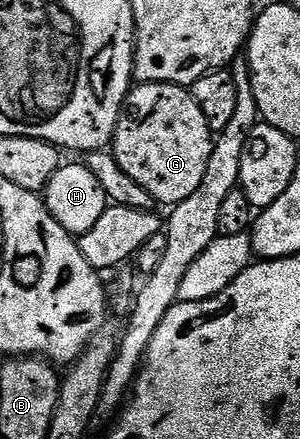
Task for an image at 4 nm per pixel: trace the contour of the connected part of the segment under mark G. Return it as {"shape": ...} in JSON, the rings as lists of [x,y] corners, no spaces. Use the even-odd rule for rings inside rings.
{"shape":[[[143,82],[130,89],[125,109],[113,133],[111,153],[113,159],[147,192],[151,192],[154,203],[166,202],[172,208],[178,202],[187,200],[199,184],[203,184],[203,172],[207,172],[207,160],[211,160],[215,135],[207,124],[203,112],[199,112],[199,104],[193,99],[186,87],[173,86],[169,82]]]}

